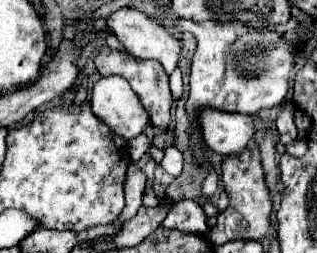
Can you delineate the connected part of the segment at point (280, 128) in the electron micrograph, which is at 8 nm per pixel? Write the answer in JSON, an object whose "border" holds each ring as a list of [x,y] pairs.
{"border":[[[287,103],[285,107],[281,107],[281,113],[279,113],[279,117],[277,117],[277,133],[279,133],[279,141],[281,141],[285,147],[299,139],[297,127],[295,127],[295,123],[293,123],[293,109],[295,109],[295,105]]]}

